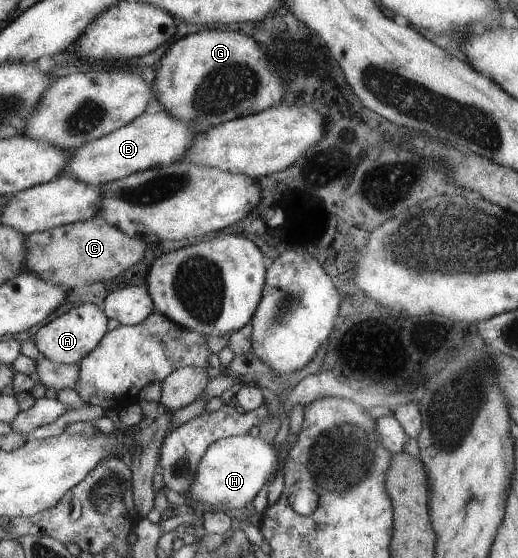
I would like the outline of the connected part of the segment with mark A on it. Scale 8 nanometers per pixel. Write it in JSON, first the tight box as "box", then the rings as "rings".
{"box":[34,303,108,363],"rings":[[[83,303],[42,326],[34,341],[40,355],[47,359],[56,363],[79,363],[97,348],[102,336],[108,331],[106,322],[106,313],[99,306],[93,303]]]}

